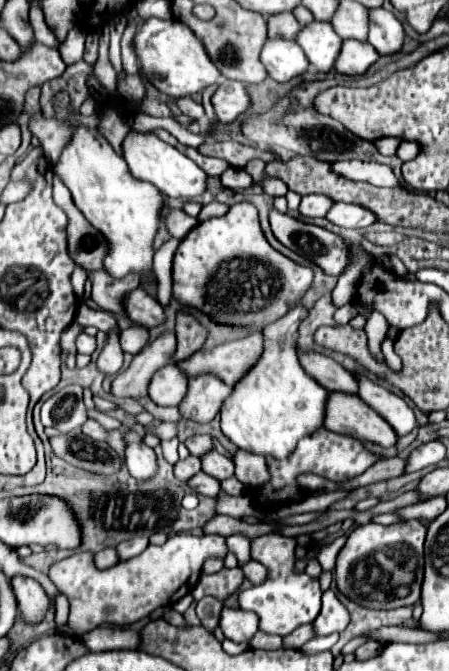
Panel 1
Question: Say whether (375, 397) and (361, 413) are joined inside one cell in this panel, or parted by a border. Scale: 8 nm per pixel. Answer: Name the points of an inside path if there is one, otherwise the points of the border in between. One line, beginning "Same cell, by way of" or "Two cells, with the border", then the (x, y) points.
Two cells, with the border (357, 395), (365, 404), (368, 404), (381, 418), (384, 418), (389, 423), (389, 426), (393, 428), (398, 437)

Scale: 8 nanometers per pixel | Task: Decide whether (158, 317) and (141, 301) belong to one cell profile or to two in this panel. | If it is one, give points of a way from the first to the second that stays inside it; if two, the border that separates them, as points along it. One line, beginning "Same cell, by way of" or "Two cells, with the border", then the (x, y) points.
Same cell, by way of (158, 316)

